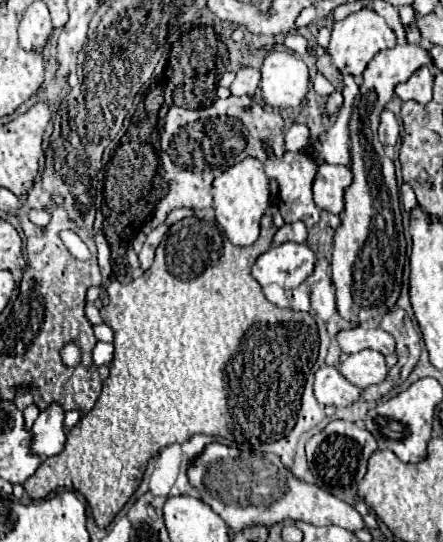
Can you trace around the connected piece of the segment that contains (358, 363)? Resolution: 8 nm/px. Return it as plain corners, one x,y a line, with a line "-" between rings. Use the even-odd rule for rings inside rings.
364,349
358,353
348,355
340,363
340,373
356,387
366,389
368,385
380,383
386,379
388,367
384,361
384,355
372,349

